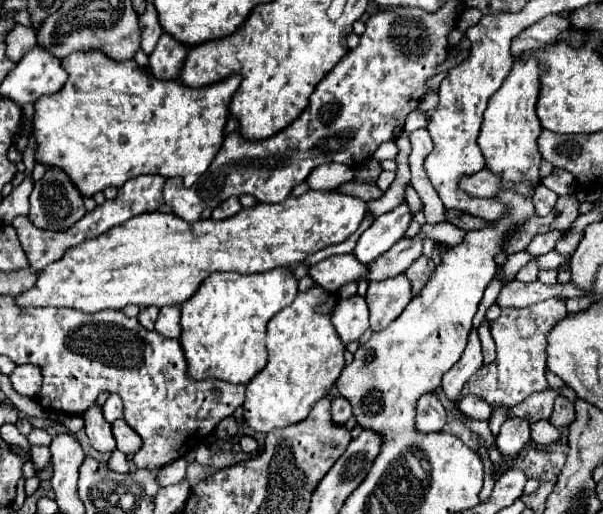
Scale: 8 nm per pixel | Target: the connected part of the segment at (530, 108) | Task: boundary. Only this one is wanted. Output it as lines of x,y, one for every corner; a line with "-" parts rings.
536,59
516,61
510,75
502,87
490,97
488,109
484,113
484,123
480,129
478,145
486,159
486,169
500,175
504,183
530,183
532,191
536,189
540,177
542,155
538,151
536,139
540,137
540,121
536,117
536,99
538,99
538,63

